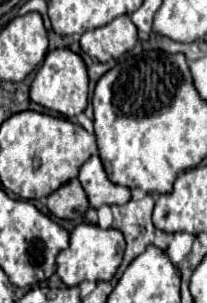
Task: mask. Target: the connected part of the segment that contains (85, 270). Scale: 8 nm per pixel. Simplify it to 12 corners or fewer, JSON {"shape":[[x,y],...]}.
{"shape":[[78,224],[56,256],[66,286],[110,280],[124,236]]}

